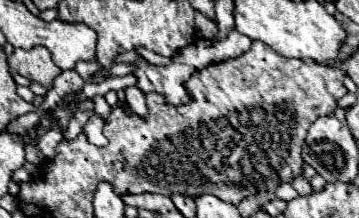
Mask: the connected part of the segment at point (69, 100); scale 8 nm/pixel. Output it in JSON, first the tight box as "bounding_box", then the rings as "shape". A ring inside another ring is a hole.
{"bounding_box":[51,92,95,132],"shape":[[[71,92],[71,94],[65,94],[57,106],[51,110],[51,128],[57,128],[61,132],[67,130],[69,126],[69,120],[75,116],[77,110],[81,112],[93,112],[95,104],[93,104],[93,98],[79,98],[79,92]]]}

